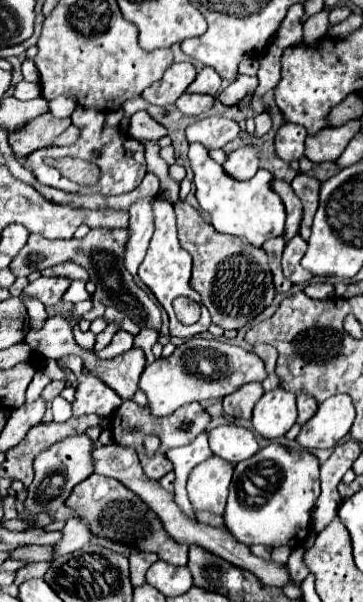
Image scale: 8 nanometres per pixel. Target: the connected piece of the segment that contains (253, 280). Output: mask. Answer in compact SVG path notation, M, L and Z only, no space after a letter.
M175 203L179 243L193 257L193 269L189 285L201 295L203 305L211 313L211 323L223 329L241 329L253 321L265 307L271 305L275 297L273 275L267 265L267 255L263 249L249 245L249 241L233 235L223 235L205 223L199 211L189 203Z

